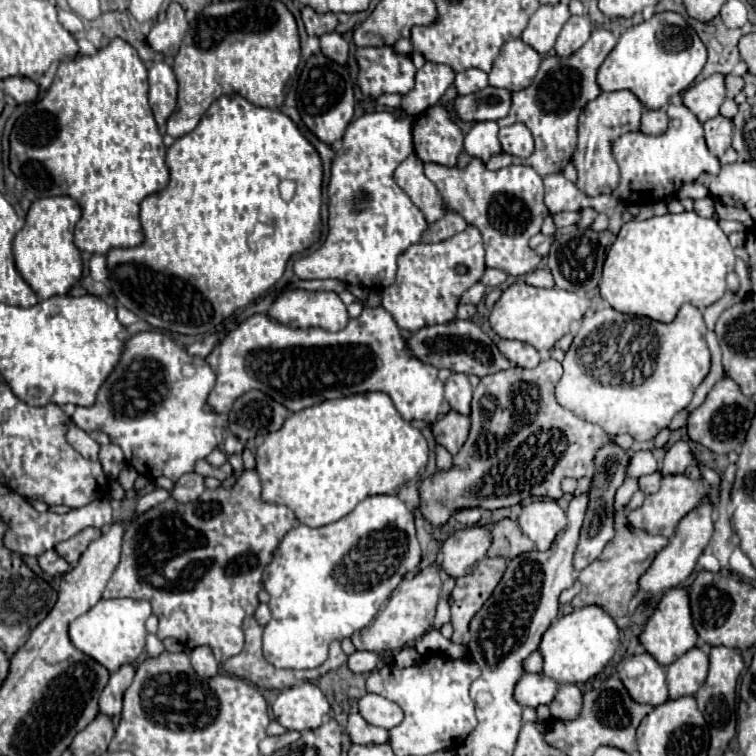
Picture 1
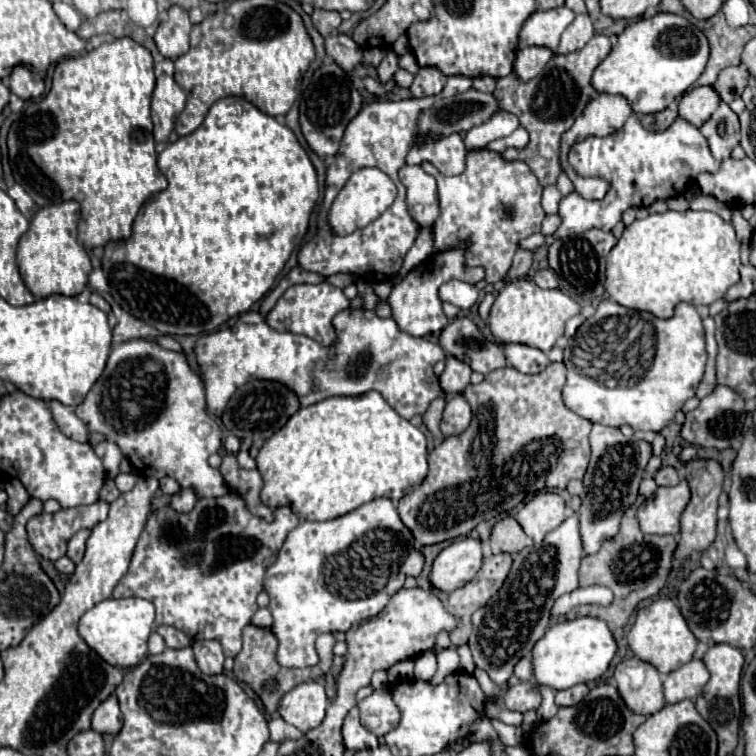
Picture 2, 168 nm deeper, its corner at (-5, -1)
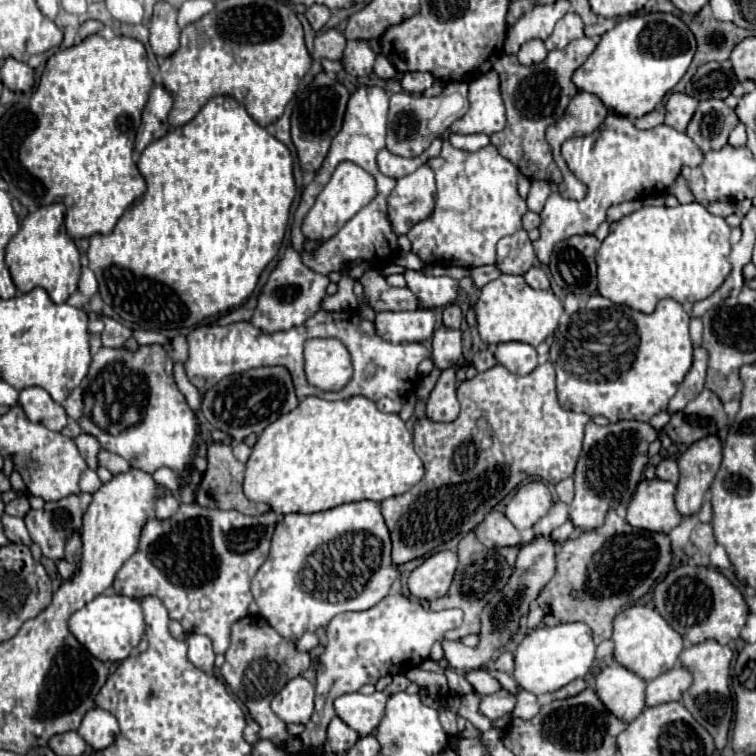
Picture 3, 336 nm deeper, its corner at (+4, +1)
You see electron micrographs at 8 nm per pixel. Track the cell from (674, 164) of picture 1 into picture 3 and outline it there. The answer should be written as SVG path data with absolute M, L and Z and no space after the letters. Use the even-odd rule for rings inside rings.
M609 113L599 129L591 135L565 141L561 153L575 177L587 185L587 195L583 201L563 199L559 193L549 195L543 211L539 213L541 235L537 241L533 241L535 255L543 265L549 263L553 247L559 241L573 235L595 233L595 229L605 221L605 213L611 205L649 195L663 195L665 189L675 183L683 165L697 167L703 157L703 153L685 133L679 133L669 125L657 125L655 129L641 131L631 123L631 119L617 113Z

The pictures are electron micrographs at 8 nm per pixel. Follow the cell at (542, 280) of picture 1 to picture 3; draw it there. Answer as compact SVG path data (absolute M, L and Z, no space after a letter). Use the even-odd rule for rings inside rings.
M531 267L523 277L533 289L549 289L549 279L547 279L545 271L539 267Z

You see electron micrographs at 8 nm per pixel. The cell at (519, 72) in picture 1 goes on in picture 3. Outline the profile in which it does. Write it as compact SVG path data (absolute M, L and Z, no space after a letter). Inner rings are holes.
M527 41L525 45L521 45L519 53L517 53L517 59L523 63L523 65L535 65L535 63L541 63L543 59L547 57L547 49L543 45L543 41Z

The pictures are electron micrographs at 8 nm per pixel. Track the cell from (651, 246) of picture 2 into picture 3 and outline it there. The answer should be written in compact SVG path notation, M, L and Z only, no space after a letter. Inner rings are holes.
M687 203L677 207L641 207L611 223L609 235L603 239L597 251L599 293L613 303L627 305L641 313L653 313L657 301L665 297L671 297L679 303L701 301L713 291L717 291L731 271L729 233L731 227L725 223L725 219L709 213L699 203Z

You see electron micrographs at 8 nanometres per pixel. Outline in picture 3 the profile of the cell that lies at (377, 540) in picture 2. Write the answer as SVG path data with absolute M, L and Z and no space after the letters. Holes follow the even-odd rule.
M357 501L311 515L291 513L277 521L269 557L253 577L251 593L259 605L261 617L265 617L277 633L299 639L305 631L327 627L339 613L371 609L389 593L397 577L399 571L391 561L391 539L379 505L375 501Z

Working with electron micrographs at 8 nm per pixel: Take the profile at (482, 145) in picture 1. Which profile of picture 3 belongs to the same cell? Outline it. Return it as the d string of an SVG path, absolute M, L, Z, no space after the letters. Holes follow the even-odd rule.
M489 69L469 83L469 111L457 119L449 129L451 133L497 133L505 127L505 107L499 91L499 75Z

